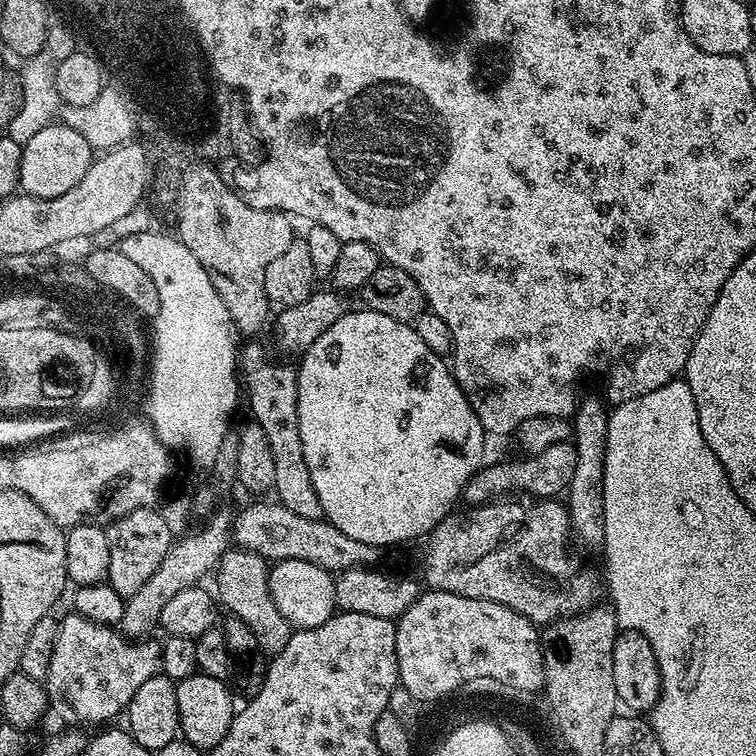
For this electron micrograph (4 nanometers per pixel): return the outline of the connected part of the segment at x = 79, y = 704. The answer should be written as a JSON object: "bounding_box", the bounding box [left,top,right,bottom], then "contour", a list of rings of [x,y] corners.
{"bounding_box":[42,612,160,734],"contour":[[[75,612],[59,623],[54,654],[51,655],[50,670],[44,681],[49,708],[42,721],[46,732],[56,734],[64,726],[87,726],[104,722],[127,709],[139,686],[157,675],[160,669],[160,644],[152,640],[128,639],[117,629],[100,623],[90,622]]]}

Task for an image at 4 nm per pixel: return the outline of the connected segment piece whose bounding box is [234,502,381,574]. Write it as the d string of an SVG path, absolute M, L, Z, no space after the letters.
M279 502L272 504L252 504L240 512L240 520L234 524L234 540L246 552L256 552L265 561L305 560L322 566L328 572L339 574L351 568L376 566L381 562L381 549L375 544L358 542L342 530L338 530L327 520L311 520L302 518L302 514L294 514L294 510L285 508Z

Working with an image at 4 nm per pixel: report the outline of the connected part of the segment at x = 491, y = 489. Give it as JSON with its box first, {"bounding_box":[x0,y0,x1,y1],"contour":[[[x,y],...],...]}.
{"bounding_box":[462,440,578,506],"contour":[[[563,440],[542,450],[542,454],[519,459],[485,463],[468,480],[462,493],[463,499],[468,500],[469,505],[477,506],[489,503],[493,498],[508,498],[511,492],[529,492],[532,498],[559,497],[571,484],[578,455],[574,444]]]}

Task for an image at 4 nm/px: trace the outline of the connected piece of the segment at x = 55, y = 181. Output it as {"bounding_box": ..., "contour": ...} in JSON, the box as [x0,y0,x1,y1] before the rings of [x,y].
{"bounding_box":[19,122,94,198],"contour":[[[53,122],[39,130],[34,138],[23,144],[22,170],[20,171],[19,191],[25,196],[34,198],[58,198],[66,194],[66,190],[74,190],[78,182],[90,170],[94,159],[94,150],[86,142],[86,138],[70,126]]]}

